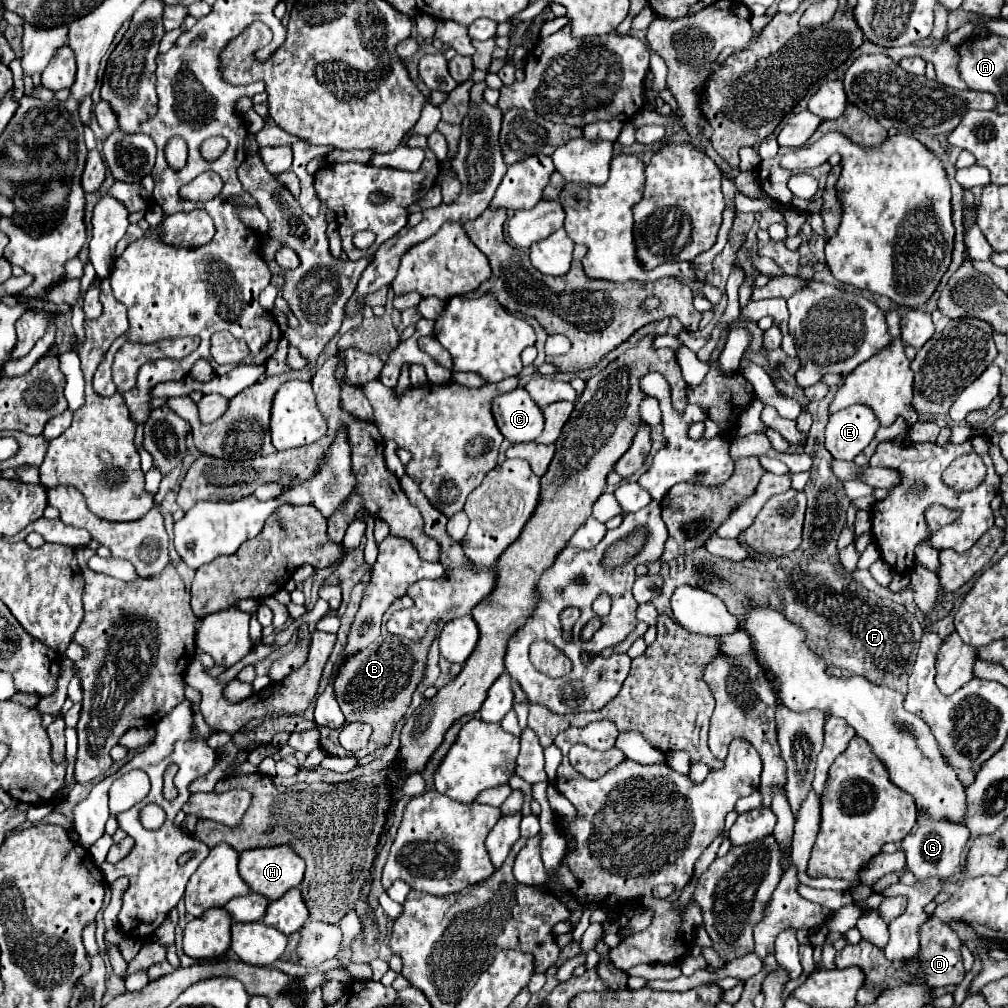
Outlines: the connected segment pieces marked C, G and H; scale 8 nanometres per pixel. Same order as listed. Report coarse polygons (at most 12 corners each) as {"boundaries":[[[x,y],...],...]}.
{"boundaries":[[[523,387],[493,399],[511,443],[535,441],[543,413]],[[957,823],[917,827],[899,843],[917,879],[951,879],[965,863],[969,831]],[[291,847],[239,855],[241,879],[269,901],[303,881]]]}

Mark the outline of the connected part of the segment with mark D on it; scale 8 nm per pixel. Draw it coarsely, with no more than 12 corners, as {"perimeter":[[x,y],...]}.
{"perimeter":[[927,917],[921,951],[891,963],[869,941],[837,951],[835,967],[855,965],[867,987],[919,983],[931,989],[965,977],[961,939]]}

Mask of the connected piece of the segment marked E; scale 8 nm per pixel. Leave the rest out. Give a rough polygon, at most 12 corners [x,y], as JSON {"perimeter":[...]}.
{"perimeter":[[865,405],[829,417],[825,447],[853,461],[875,437],[879,421]]}

